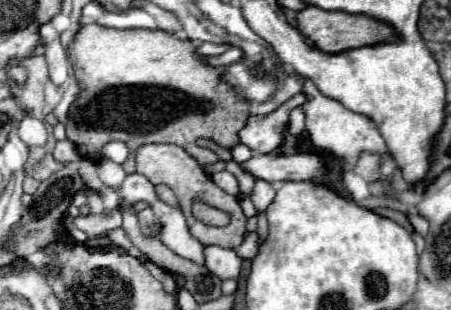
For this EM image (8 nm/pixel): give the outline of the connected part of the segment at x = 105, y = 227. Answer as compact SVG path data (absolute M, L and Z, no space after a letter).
M112 210L106 216L100 216L100 214L92 214L88 218L78 216L78 218L74 218L74 226L78 230L82 230L90 240L96 240L96 238L104 238L110 230L120 228L122 226L122 214L118 210Z

